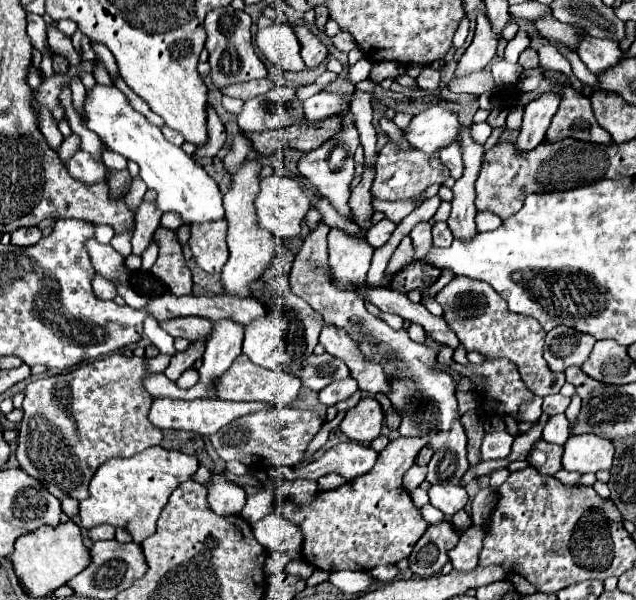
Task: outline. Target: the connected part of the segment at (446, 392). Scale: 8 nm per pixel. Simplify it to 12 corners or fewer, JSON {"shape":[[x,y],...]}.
{"shape":[[323,220],[289,274],[291,292],[383,366],[399,434],[427,438],[429,484],[469,468],[457,382],[433,350],[337,290]]}

